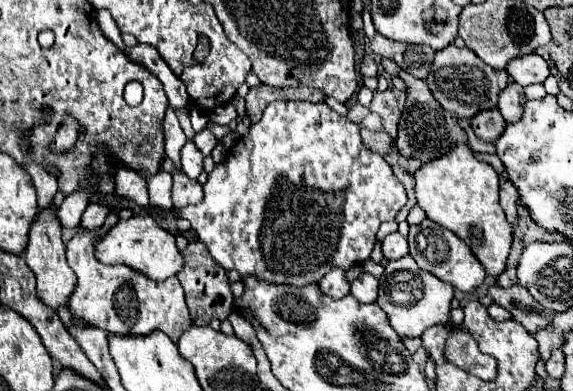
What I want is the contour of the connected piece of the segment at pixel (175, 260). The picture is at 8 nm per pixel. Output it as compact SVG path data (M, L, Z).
M149 215L119 221L109 235L97 243L97 257L103 259L103 263L125 263L155 281L165 281L183 269L183 255L175 245L175 235L155 225L155 219Z

